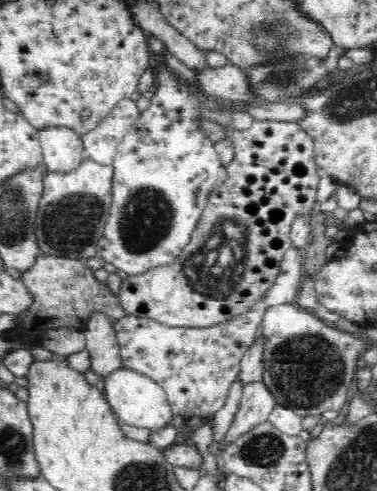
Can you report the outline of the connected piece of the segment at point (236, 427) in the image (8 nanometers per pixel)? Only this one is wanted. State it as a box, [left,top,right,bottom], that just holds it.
[225,378,275,440]

